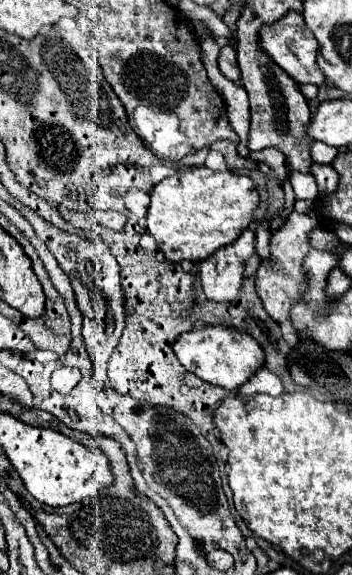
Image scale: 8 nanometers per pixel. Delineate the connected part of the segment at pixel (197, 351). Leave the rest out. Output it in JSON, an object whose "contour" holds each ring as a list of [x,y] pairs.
{"contour":[[[206,326],[202,330],[184,332],[174,342],[174,354],[188,372],[224,390],[238,390],[250,376],[256,374],[258,368],[264,366],[264,352],[260,344],[250,334],[226,326]]]}

